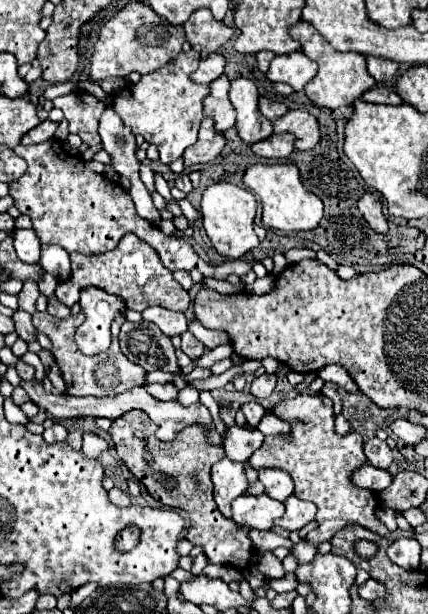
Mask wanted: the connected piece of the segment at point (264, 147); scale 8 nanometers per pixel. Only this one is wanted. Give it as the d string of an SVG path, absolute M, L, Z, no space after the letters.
M271 135L263 141L257 141L251 145L253 153L257 157L267 157L267 159L281 159L281 157L289 157L293 153L293 141L295 137L293 135Z

